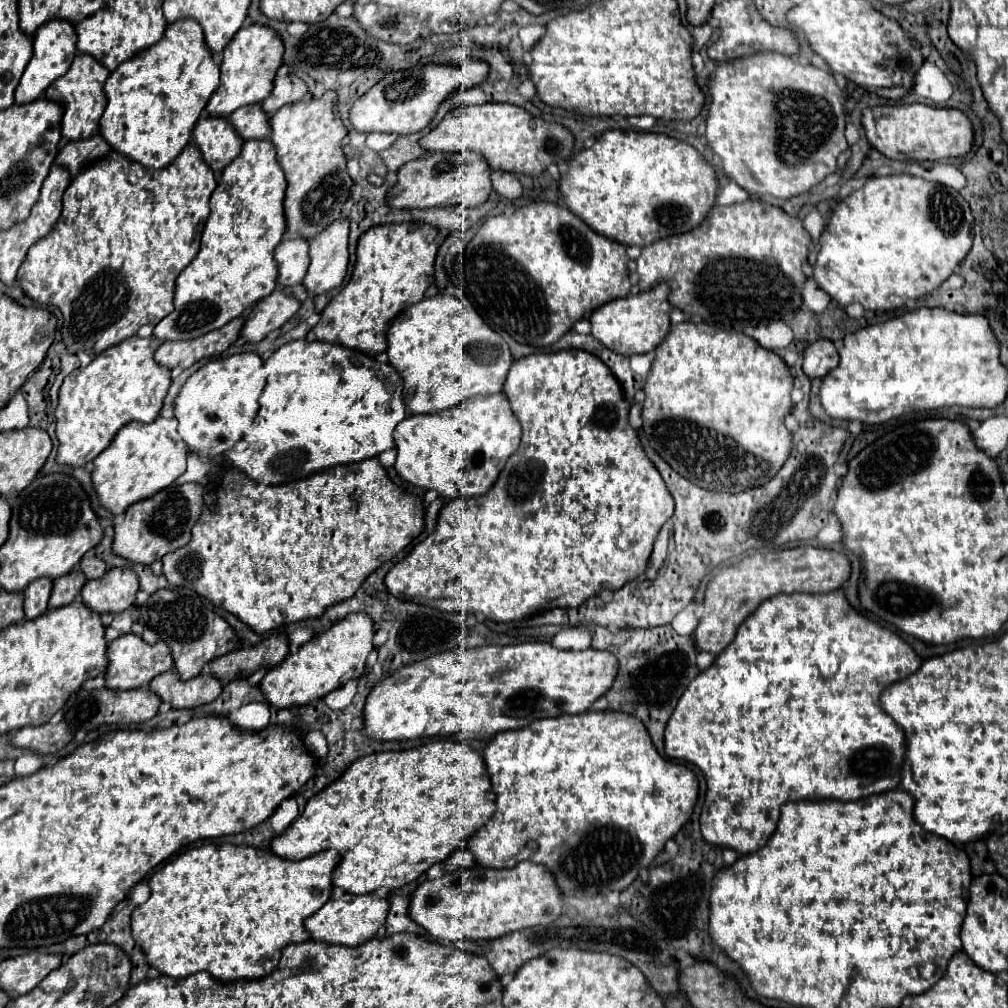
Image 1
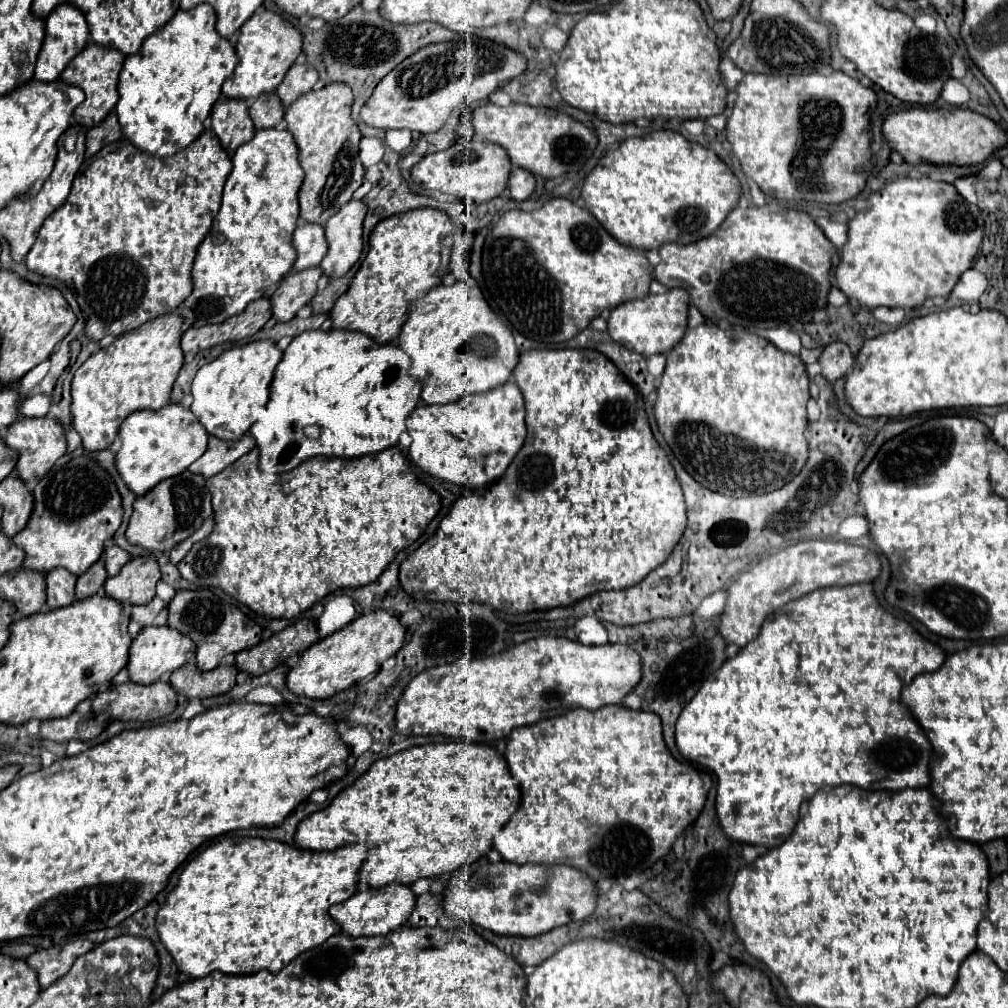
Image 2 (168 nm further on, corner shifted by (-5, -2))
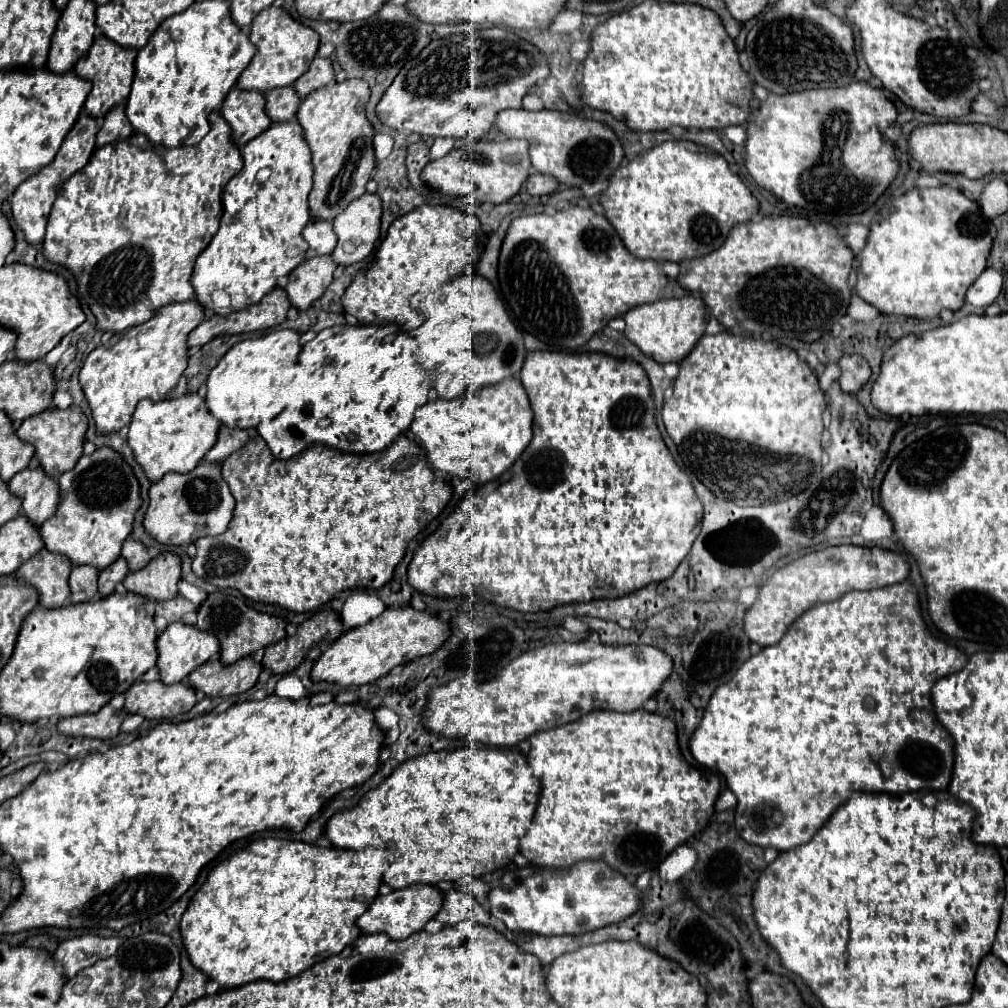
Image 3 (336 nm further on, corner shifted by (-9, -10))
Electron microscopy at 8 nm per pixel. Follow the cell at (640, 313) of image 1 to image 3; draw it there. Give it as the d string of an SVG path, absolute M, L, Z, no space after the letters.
M685 295L681 299L659 299L655 303L637 305L629 309L623 319L627 323L625 337L635 343L645 355L663 365L669 361L683 361L695 347L695 343L705 335L707 309L697 295Z

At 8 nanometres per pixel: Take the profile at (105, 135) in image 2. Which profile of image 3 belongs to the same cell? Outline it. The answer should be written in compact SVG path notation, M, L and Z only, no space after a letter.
M119 103L105 115L105 123L103 123L101 131L97 133L97 145L123 141L131 133L133 133L133 127L125 115L125 103Z

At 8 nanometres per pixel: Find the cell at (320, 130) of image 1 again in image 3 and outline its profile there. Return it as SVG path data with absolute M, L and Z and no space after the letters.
M347 79L309 93L299 105L297 119L305 129L305 141L313 153L315 167L315 185L309 193L309 207L315 219L333 221L337 213L365 193L365 185L375 167L375 129L365 115L369 95L371 89L367 81Z

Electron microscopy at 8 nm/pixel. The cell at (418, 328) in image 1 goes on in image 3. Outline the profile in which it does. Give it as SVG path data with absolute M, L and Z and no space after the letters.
M479 273L459 275L453 281L447 281L445 285L441 285L441 289L429 293L425 299L425 305L427 305L429 317L419 329L413 329L411 335L417 339L417 345L419 345L417 359L421 361L421 365L427 371L433 371L437 377L435 389L437 389L439 397L453 399L453 397L465 393L467 389L493 385L505 377L519 375L525 353L527 353L525 345L523 345L523 335L515 327L515 323L509 319L507 309L503 307L495 287L485 277L481 277Z

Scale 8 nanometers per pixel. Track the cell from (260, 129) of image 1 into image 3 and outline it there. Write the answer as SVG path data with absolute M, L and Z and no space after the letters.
M293 85L271 89L267 93L267 113L271 115L271 121L275 123L285 123L295 119L299 103L301 103L301 97L297 95Z

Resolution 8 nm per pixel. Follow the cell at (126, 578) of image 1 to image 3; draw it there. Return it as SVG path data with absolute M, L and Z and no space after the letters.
M165 551L159 557L151 559L151 563L145 569L129 573L123 585L127 587L127 591L139 593L147 599L167 601L177 595L179 579L181 579L181 557L171 551Z

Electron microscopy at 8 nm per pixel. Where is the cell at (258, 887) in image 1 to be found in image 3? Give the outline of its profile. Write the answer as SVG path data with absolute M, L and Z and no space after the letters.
M279 839L251 842L213 867L181 919L183 943L193 965L229 989L257 979L285 981L317 961L341 953L361 935L357 919L377 897L389 859L391 853L379 847L353 851Z

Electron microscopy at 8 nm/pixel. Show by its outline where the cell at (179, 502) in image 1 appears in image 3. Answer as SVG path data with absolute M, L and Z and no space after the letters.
M201 461L189 473L167 473L151 485L149 497L151 503L143 525L159 543L167 545L189 545L199 537L225 533L235 509L235 499L221 475L221 465L209 461Z

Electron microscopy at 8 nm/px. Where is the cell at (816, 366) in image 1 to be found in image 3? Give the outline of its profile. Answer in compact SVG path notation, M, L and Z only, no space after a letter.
M845 355L845 357L841 357L839 367L843 371L841 377L839 377L839 385L847 393L857 393L871 377L871 367L861 355Z

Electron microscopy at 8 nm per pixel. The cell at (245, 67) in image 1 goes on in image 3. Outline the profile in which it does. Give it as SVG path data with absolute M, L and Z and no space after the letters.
M283 7L263 9L251 23L251 35L257 53L249 67L241 73L237 87L247 91L267 91L283 85L293 85L311 65L317 47L319 35L311 27L295 21Z

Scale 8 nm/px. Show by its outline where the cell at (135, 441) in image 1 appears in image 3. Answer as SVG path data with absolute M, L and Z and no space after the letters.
M187 393L175 399L139 401L133 419L129 423L127 439L135 453L135 459L145 469L151 483L159 481L165 473L187 473L193 471L195 465L203 459L203 455L211 449L217 439L219 421L209 413L205 399L199 393Z

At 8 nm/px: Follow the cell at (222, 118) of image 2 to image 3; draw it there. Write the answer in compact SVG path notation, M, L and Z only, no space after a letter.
M231 89L221 105L221 115L231 125L233 141L239 147L271 125L271 119L265 113L265 93L257 91Z

